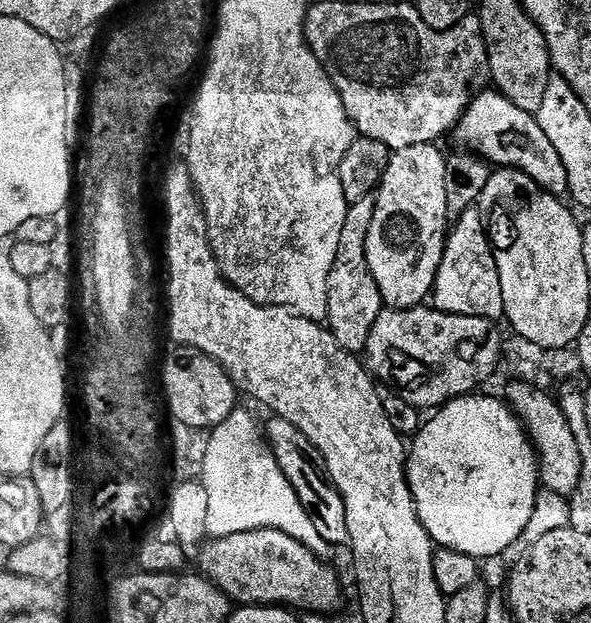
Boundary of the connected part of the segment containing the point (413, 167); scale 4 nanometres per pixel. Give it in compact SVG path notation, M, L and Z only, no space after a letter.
M427 142L395 151L374 195L374 220L370 220L370 232L366 236L366 264L374 276L374 284L378 284L385 307L393 310L413 310L415 306L427 303L436 285L446 235L450 230L446 204L448 160L445 151L440 151L440 148Z

